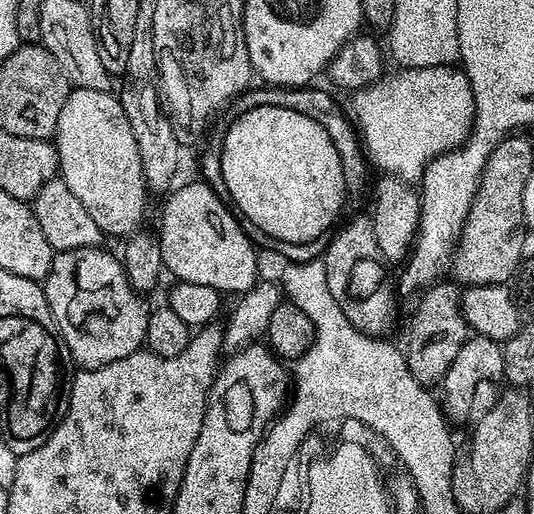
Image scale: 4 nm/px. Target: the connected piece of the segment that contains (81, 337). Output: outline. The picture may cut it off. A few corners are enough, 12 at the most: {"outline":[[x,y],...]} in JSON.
{"outline":[[99,246],[55,252],[42,280],[73,364],[145,346],[149,308]]}

